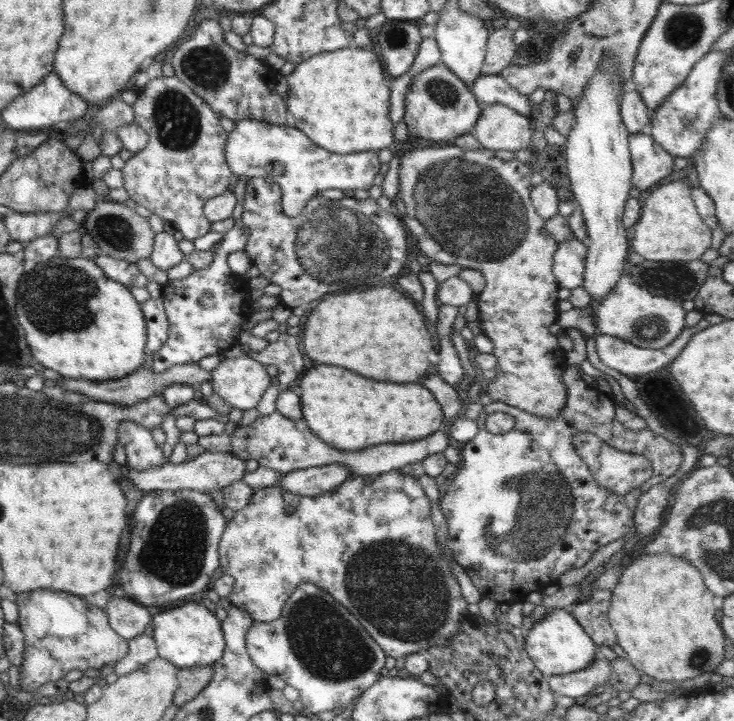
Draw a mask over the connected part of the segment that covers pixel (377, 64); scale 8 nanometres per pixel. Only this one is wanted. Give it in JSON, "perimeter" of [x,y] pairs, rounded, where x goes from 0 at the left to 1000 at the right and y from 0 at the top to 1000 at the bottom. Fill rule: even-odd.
{"perimeter":[[[477,64],[459,71],[444,71],[409,85],[392,103],[391,151],[403,166],[402,176],[417,184],[428,200],[460,214],[477,214],[496,209],[516,209],[537,200],[537,171],[531,165],[531,112],[523,103],[519,80],[514,69],[496,69]]]}

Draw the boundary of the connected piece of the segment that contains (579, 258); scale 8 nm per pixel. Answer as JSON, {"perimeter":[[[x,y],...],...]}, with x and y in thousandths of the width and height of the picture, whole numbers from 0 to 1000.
{"perimeter":[[[782,329],[760,337],[753,379],[763,399],[778,402],[794,397],[798,352],[802,352],[801,343]]]}

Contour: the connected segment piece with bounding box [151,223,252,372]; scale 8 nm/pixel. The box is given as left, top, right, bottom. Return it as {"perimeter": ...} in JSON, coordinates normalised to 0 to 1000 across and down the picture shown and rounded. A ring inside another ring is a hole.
{"perimeter":[[[323,309],[322,313],[309,319],[302,333],[289,344],[292,361],[289,361],[286,369],[264,373],[264,377],[248,386],[248,388],[229,388],[222,395],[218,413],[222,416],[228,447],[230,448],[230,459],[226,474],[218,483],[218,487],[210,491],[206,509],[210,516],[225,515],[240,505],[268,505],[278,495],[301,492],[305,487],[326,477],[326,463],[331,459],[328,449],[332,447],[332,442],[343,436],[342,402],[338,388],[316,377],[312,361],[317,350],[334,347],[338,330],[339,326],[328,316],[328,311]],[[279,405],[286,406],[286,411],[278,411]]]}

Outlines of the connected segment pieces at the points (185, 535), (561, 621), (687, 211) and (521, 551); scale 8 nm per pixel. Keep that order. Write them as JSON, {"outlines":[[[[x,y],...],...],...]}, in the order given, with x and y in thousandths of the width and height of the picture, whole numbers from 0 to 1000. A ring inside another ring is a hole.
{"outlines":[[[[256,678],[196,684],[174,724],[180,752],[161,791],[163,816],[200,843],[285,817],[286,799],[298,788],[297,759],[308,725],[285,684]]],[[[771,845],[752,846],[740,859],[728,863],[714,882],[714,900],[728,917],[728,924],[744,938],[767,936],[796,929],[816,910],[815,897],[807,885]]],[[[910,252],[886,266],[873,287],[872,302],[862,315],[860,347],[880,361],[940,363],[952,361],[969,341],[970,320],[951,297],[943,277],[943,264],[932,252]]],[[[772,506],[768,512],[766,530],[771,537],[771,545],[774,545],[774,549],[771,552],[771,566],[766,569],[766,574],[763,574],[764,577],[762,580],[741,581],[730,578],[729,576],[722,574],[722,571],[708,569],[708,566],[678,556],[673,556],[666,562],[659,563],[658,569],[654,570],[653,580],[647,583],[651,591],[651,601],[647,607],[643,607],[643,610],[628,616],[627,626],[629,646],[627,646],[627,652],[624,650],[624,656],[617,657],[610,666],[610,670],[601,687],[598,696],[599,705],[610,727],[608,760],[613,760],[613,763],[616,763],[616,771],[619,771],[617,777],[632,788],[632,792],[635,792],[635,796],[640,799],[646,813],[649,813],[649,816],[654,820],[654,827],[669,829],[677,838],[687,842],[695,842],[703,835],[714,836],[717,834],[717,828],[723,821],[740,822],[745,813],[759,810],[760,802],[763,802],[763,799],[766,799],[766,796],[771,792],[790,789],[798,784],[798,781],[804,778],[804,774],[809,771],[809,766],[812,766],[817,757],[823,757],[842,746],[853,746],[851,743],[857,743],[865,730],[864,709],[866,707],[866,700],[869,699],[872,687],[880,682],[880,680],[883,680],[887,674],[891,674],[898,669],[905,669],[905,666],[910,664],[916,656],[921,656],[924,648],[926,648],[926,642],[932,639],[929,635],[929,624],[926,624],[925,619],[921,619],[921,616],[918,616],[918,613],[913,613],[913,610],[895,605],[887,595],[877,594],[871,599],[860,599],[858,596],[850,594],[850,591],[839,581],[834,549],[822,545],[820,542],[816,542],[815,538],[807,537],[798,531],[798,528],[790,523],[790,512],[790,506]],[[670,571],[688,571],[691,576],[698,577],[698,581],[702,584],[700,592],[693,599],[681,603],[672,602],[665,599],[665,596],[661,596],[661,584]],[[783,599],[804,599],[820,609],[828,619],[832,619],[845,627],[854,627],[862,631],[872,631],[877,632],[877,635],[883,635],[888,648],[888,660],[871,675],[861,678],[861,681],[856,685],[842,687],[828,681],[826,675],[815,673],[815,667],[809,664],[809,659],[807,659],[807,655],[801,650],[801,645],[796,644],[792,632],[787,632],[787,628],[779,616],[779,607]]]]}

